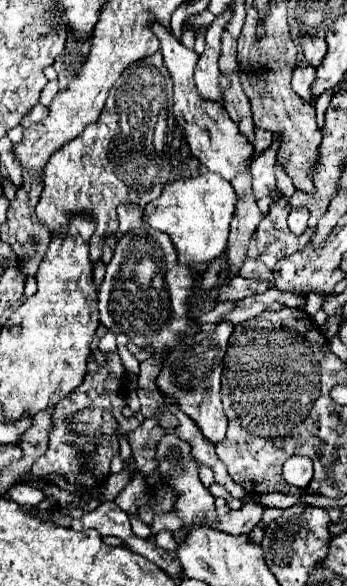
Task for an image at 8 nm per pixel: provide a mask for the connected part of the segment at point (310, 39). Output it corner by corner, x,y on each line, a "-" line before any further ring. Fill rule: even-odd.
302,36
300,38
300,46
302,46
302,54
306,58
306,62
310,66
318,66
324,60
326,54
326,40
318,38
318,36

